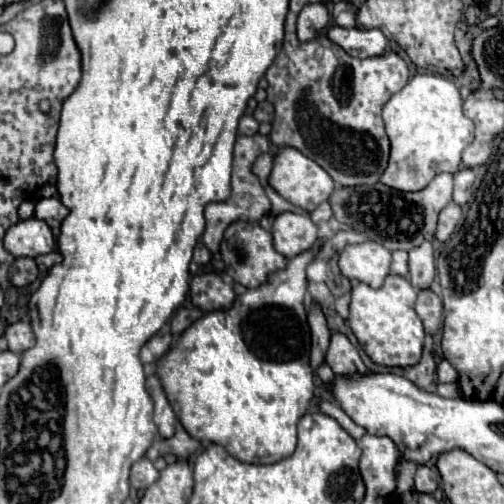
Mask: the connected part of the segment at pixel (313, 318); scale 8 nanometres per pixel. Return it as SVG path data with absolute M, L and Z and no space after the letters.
M310 302L308 306L308 324L310 324L310 334L312 334L310 366L316 370L324 362L324 356L330 344L330 328L326 324L324 312L318 302Z

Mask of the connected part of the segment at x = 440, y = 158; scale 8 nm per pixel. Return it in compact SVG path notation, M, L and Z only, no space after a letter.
M416 74L384 104L382 118L392 142L382 184L402 192L426 188L440 172L458 172L462 152L474 140L474 122L462 114L460 90L450 78L438 74Z

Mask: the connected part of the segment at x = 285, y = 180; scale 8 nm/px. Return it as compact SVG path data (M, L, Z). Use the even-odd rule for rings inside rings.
M280 148L278 154L274 156L274 166L272 172L268 176L268 184L288 202L292 202L294 206L312 212L320 202L328 200L330 194L334 192L334 180L328 176L326 170L322 170L314 160L306 158L302 152L298 152L296 148Z

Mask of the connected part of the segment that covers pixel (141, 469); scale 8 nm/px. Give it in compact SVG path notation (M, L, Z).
M142 458L138 460L134 466L132 466L132 472L130 472L130 484L140 490L140 488L148 488L150 484L154 484L158 480L158 470L154 468L154 464L148 460L148 458Z

